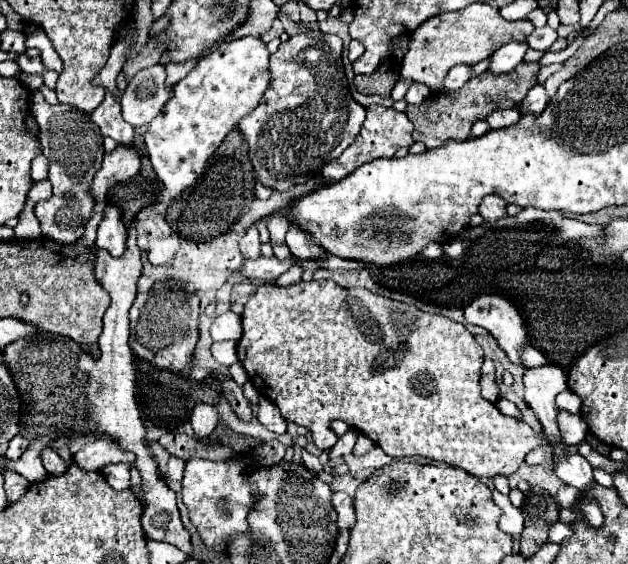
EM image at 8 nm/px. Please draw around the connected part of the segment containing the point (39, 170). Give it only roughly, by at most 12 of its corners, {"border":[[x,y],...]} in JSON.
{"border":[[43,156],[31,162],[31,178],[47,178],[47,162]]}

